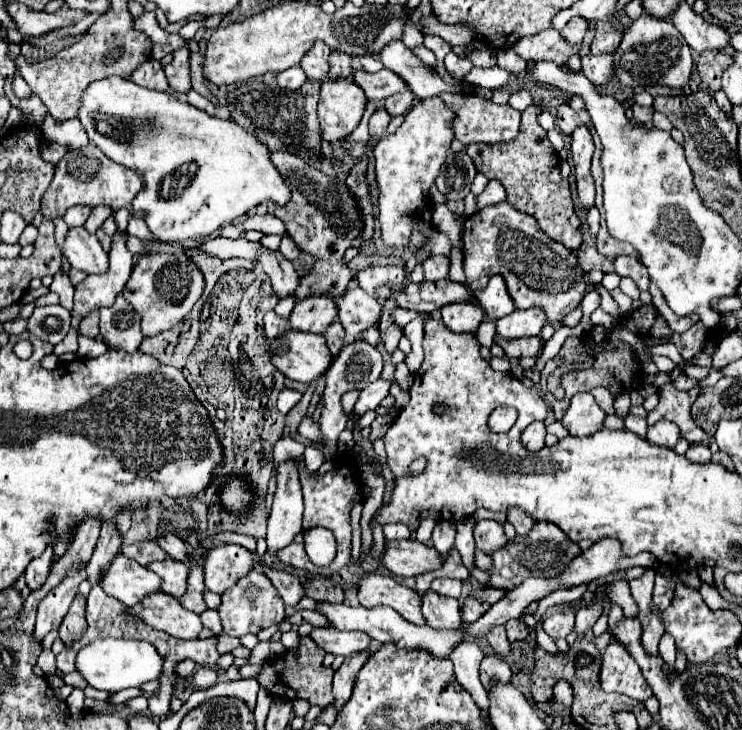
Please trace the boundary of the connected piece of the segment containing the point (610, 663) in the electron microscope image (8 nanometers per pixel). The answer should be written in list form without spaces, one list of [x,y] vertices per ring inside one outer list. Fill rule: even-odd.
[[[611,642],[603,652],[599,680],[603,690],[627,694],[637,702],[645,702],[653,696],[631,654],[627,654],[627,650],[617,642]]]

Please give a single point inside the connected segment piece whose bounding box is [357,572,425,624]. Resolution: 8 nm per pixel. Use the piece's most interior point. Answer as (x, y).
(374, 589)

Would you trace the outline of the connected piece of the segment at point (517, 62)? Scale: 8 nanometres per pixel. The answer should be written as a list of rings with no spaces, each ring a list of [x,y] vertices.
[[[509,48],[509,50],[499,50],[497,52],[497,66],[499,68],[503,68],[503,70],[509,70],[509,72],[523,72],[523,68],[527,66],[527,62],[519,56],[519,54],[515,54],[513,52],[513,48]]]

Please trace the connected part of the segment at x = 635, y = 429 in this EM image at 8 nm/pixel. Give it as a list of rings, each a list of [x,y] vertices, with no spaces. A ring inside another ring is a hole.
[[[627,416],[625,418],[625,428],[629,430],[629,432],[633,432],[633,434],[637,434],[637,436],[641,436],[641,438],[645,438],[647,436],[647,422],[645,422],[645,418],[639,418],[639,416]]]

